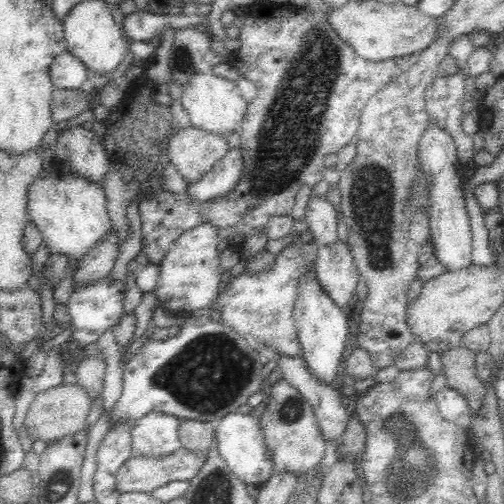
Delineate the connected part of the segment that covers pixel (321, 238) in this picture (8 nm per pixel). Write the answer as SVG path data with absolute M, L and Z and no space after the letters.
M311 197L307 202L304 219L308 222L314 242L332 247L338 239L337 212L326 197Z

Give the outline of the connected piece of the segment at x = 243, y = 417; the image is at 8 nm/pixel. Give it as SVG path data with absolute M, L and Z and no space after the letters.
M231 412L216 423L215 440L220 456L227 462L228 468L244 484L261 485L273 474L274 460L266 446L259 420L248 414Z

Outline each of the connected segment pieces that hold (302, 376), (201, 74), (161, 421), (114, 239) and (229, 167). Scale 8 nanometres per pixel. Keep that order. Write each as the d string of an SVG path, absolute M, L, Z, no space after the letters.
M278 352L278 356L277 375L285 379L291 386L294 386L294 388L301 393L301 396L309 402L314 411L317 425L325 440L338 440L338 442L340 442L340 436L342 436L342 432L344 432L346 426L348 426L348 416L350 414L342 405L344 398L342 398L338 390L332 388L331 385L326 385L324 381L318 381L318 379L314 377L301 355L281 356Z
M198 70L192 74L190 82L186 84L186 90L183 90L181 103L190 117L189 124L191 126L224 137L240 129L239 124L244 120L249 104L245 98L242 98L234 81L216 77L209 70Z
M158 412L138 418L131 430L134 455L160 459L176 452L181 447L178 422L178 417Z
M117 231L111 232L80 262L74 274L74 291L87 283L96 283L106 279L113 270L119 256Z
M236 147L229 149L224 158L221 158L198 182L187 184L187 195L191 200L208 202L212 198L230 192L239 181L243 167L241 150Z

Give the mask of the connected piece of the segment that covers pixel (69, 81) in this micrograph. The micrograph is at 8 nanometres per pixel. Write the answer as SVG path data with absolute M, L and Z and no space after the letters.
M67 51L58 54L49 68L50 80L56 89L79 89L88 72L84 63Z

